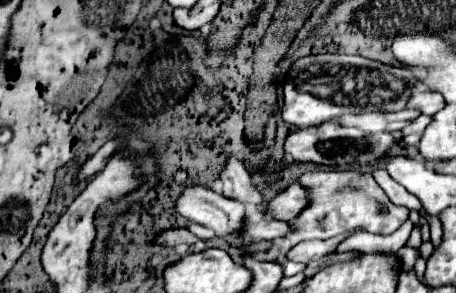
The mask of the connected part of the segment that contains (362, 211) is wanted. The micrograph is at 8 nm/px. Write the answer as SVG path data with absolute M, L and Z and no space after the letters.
M311 170L299 176L301 186L309 192L307 206L289 222L291 232L287 232L279 242L265 252L259 252L257 258L271 262L279 254L287 254L295 244L309 238L333 238L335 234L345 234L353 230L367 230L373 234L393 234L405 220L409 210L397 206L389 200L383 188L373 180L371 174L361 174L359 170Z

